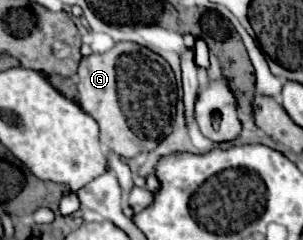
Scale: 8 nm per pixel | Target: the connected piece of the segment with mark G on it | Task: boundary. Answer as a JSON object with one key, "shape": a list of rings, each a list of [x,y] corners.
{"shape":[[[121,41],[107,53],[85,57],[77,77],[81,107],[97,121],[101,143],[117,155],[131,159],[143,151],[151,151],[171,131],[177,83],[169,63],[151,49]]]}

